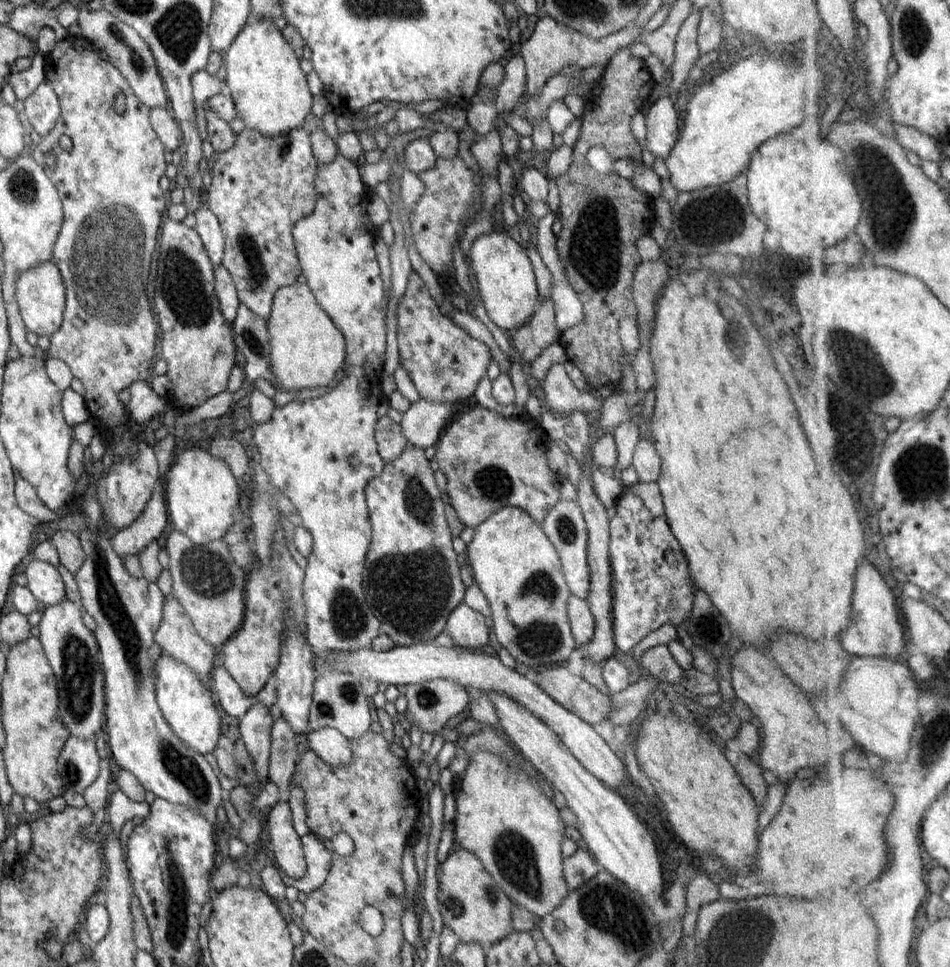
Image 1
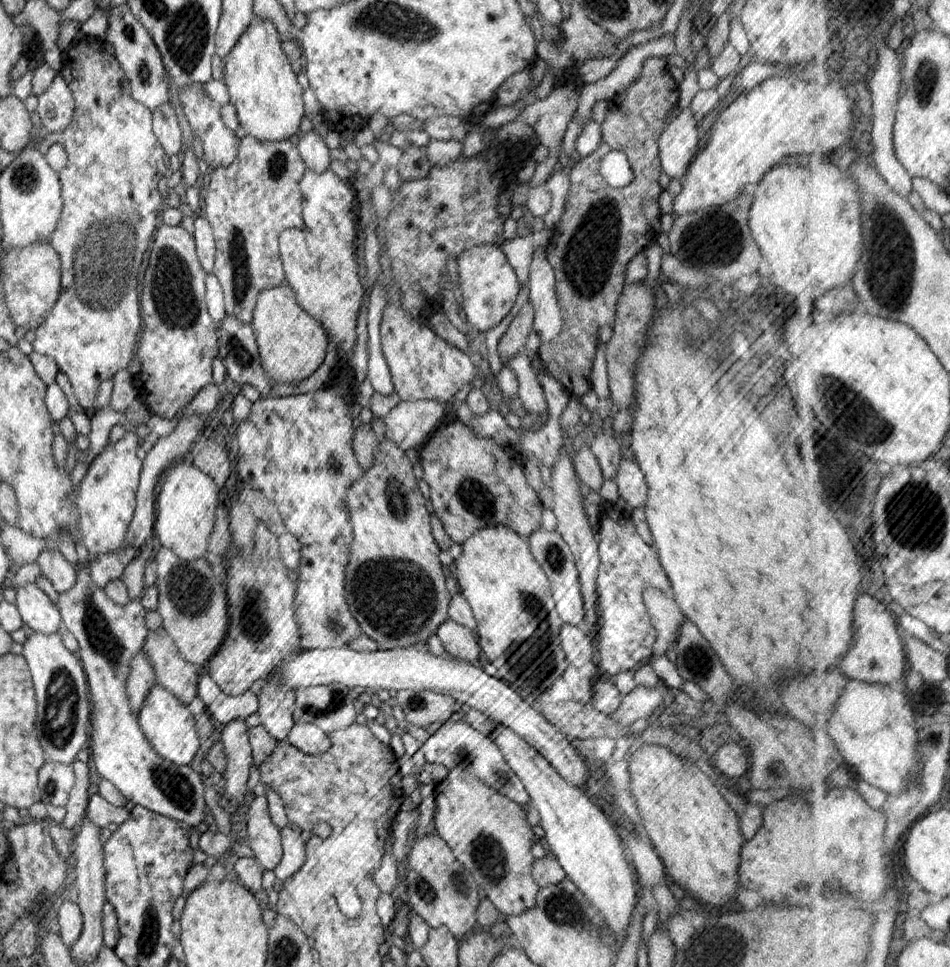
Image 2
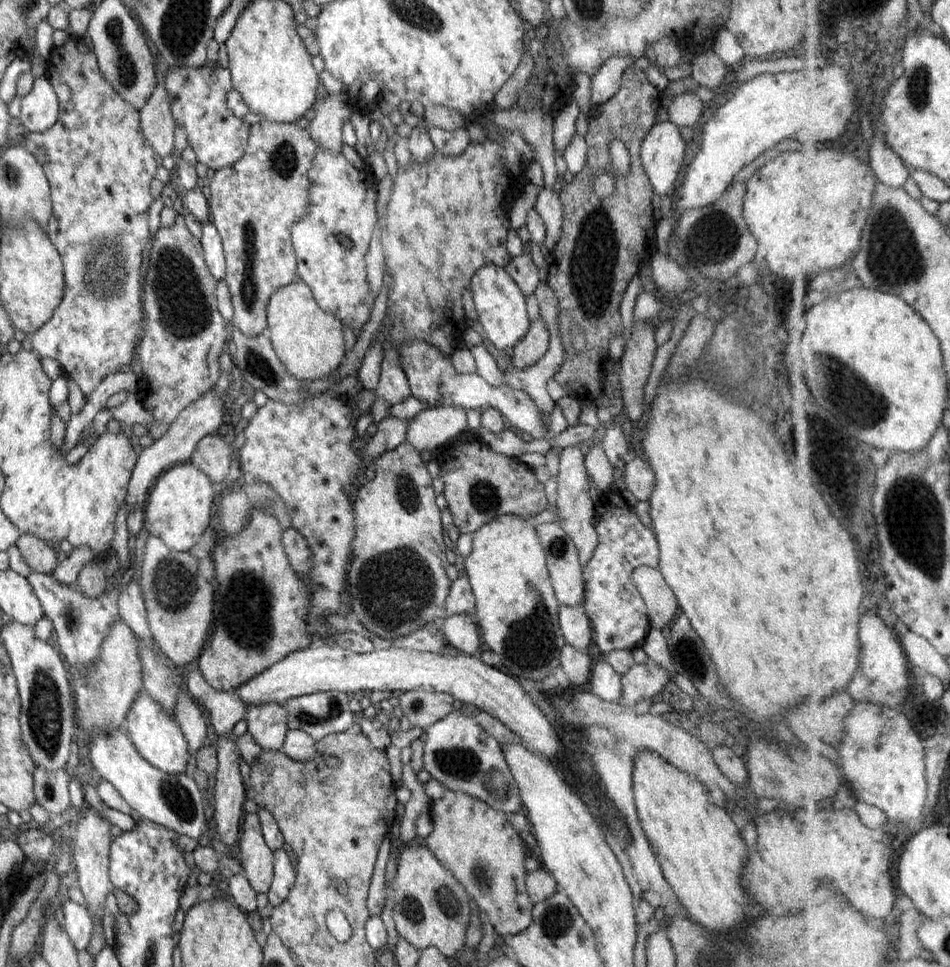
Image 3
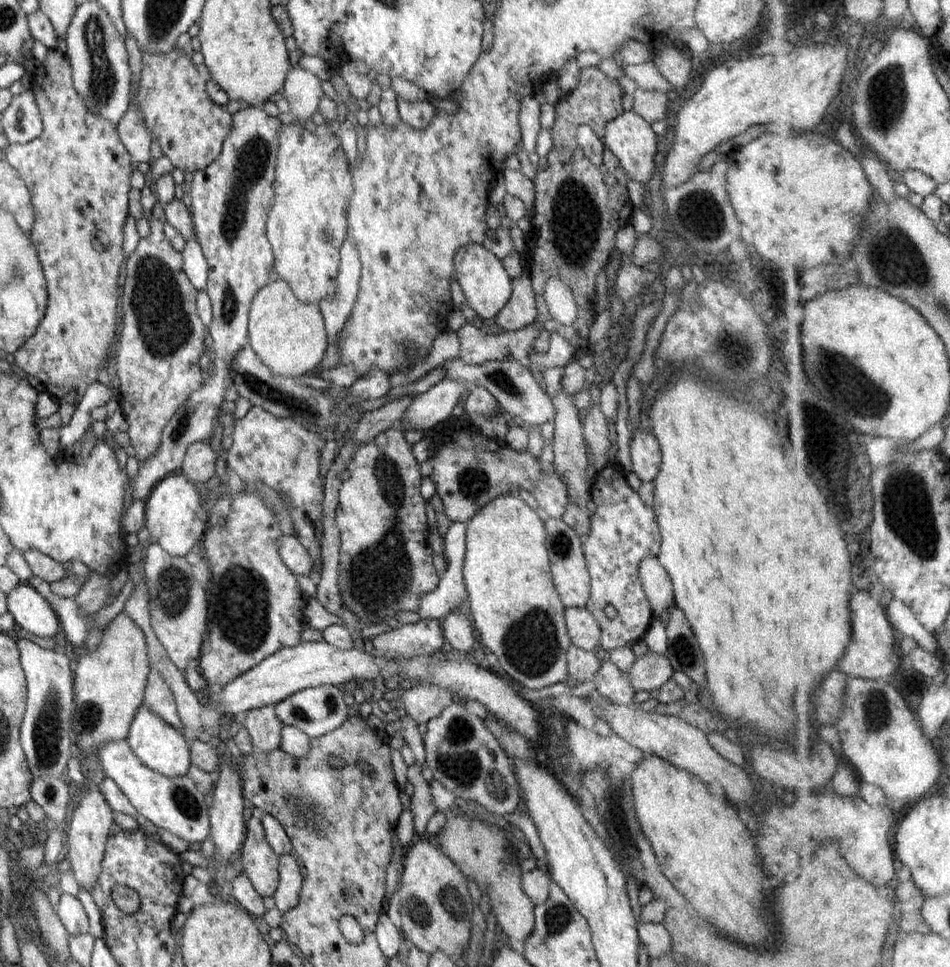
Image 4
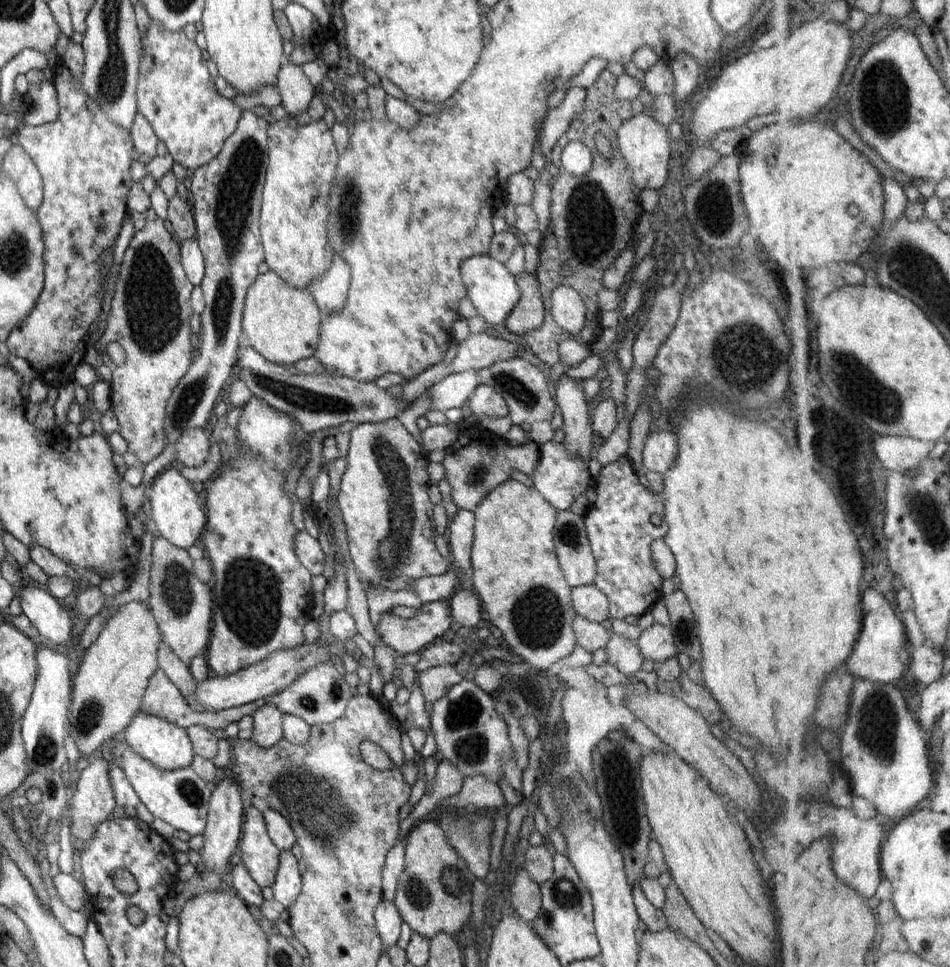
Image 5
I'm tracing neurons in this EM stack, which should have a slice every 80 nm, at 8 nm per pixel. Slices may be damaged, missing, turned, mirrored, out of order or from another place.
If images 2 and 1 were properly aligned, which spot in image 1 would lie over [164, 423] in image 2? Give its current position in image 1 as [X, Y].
[182, 421]

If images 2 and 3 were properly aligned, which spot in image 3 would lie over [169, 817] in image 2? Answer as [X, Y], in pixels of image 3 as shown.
[166, 825]

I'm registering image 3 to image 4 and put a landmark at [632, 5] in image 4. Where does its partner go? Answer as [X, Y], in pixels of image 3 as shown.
[674, 14]

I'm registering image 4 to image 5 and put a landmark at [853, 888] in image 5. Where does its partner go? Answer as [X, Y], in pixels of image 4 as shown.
[874, 874]

